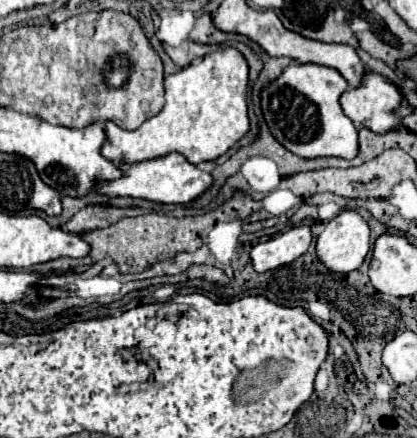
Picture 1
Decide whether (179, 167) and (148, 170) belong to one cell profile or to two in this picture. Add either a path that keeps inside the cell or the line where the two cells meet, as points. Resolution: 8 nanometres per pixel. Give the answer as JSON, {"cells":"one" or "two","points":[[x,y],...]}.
{"cells":"one","points":[[164,169]]}

